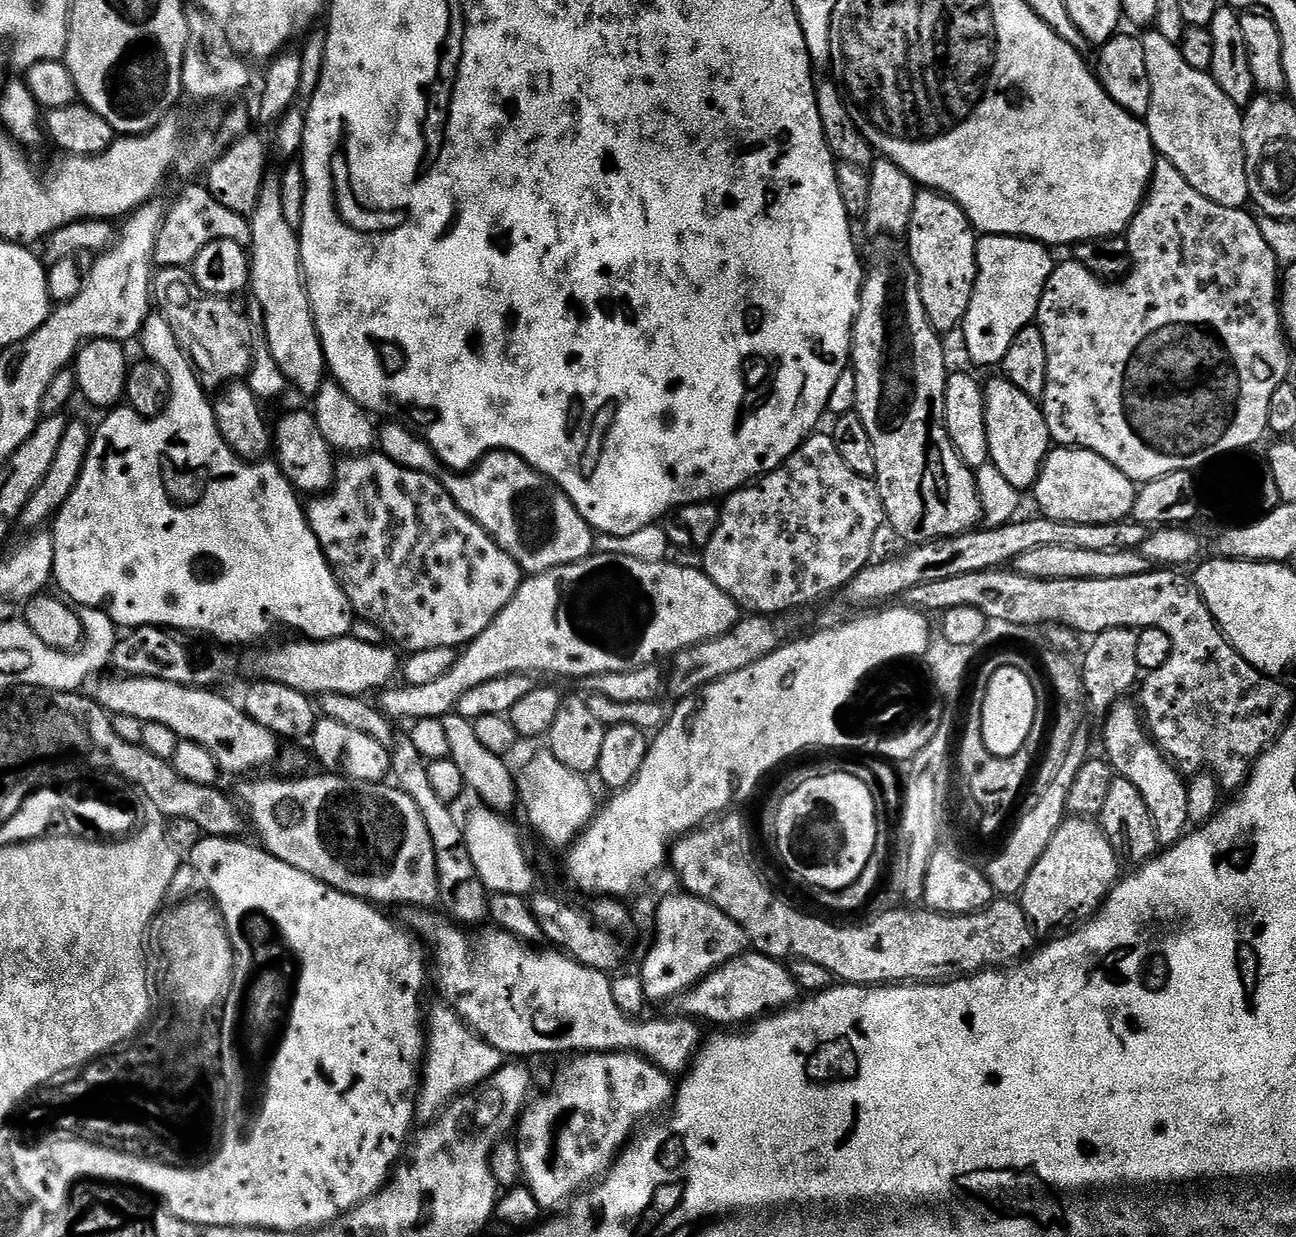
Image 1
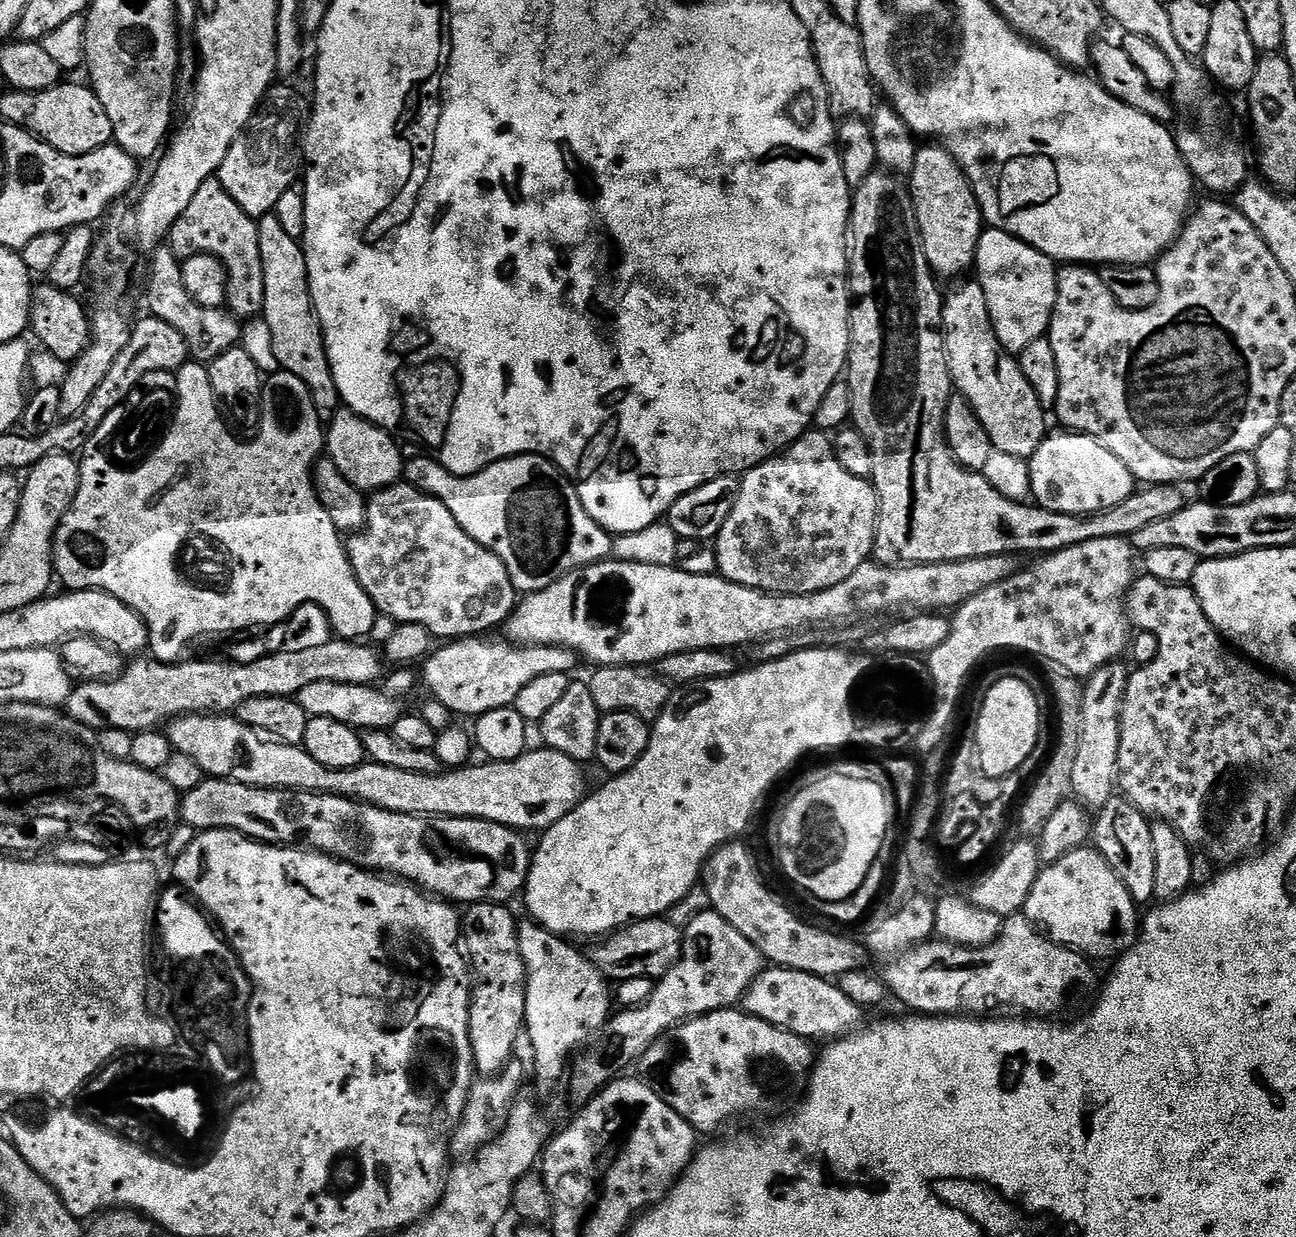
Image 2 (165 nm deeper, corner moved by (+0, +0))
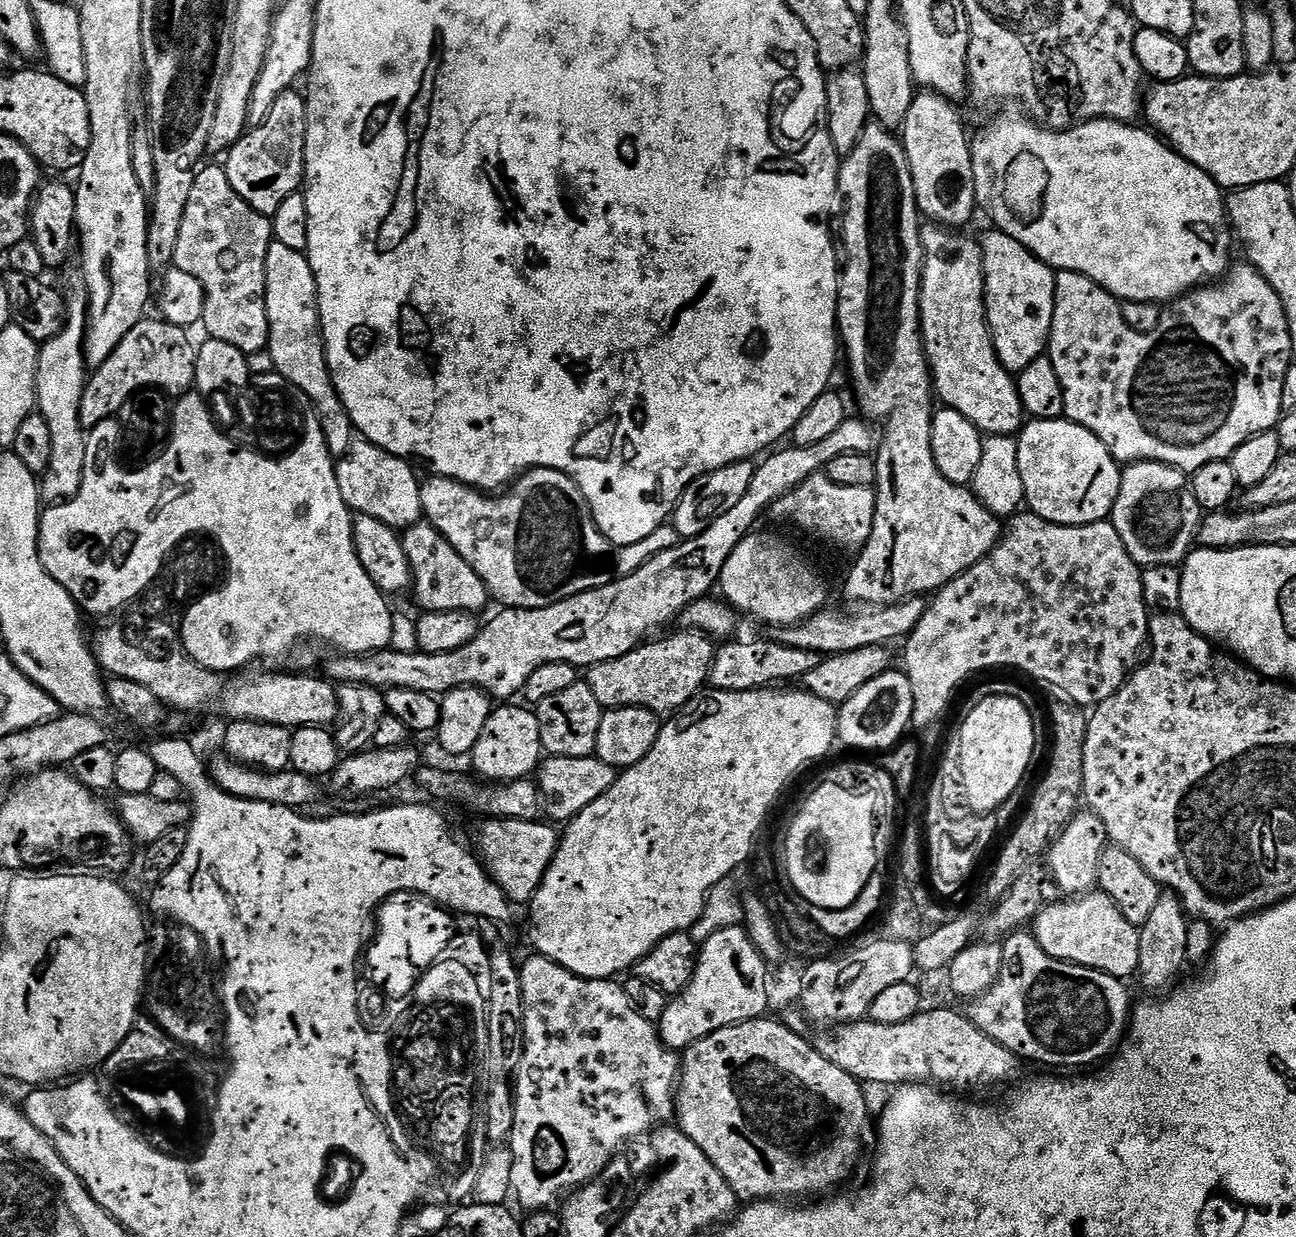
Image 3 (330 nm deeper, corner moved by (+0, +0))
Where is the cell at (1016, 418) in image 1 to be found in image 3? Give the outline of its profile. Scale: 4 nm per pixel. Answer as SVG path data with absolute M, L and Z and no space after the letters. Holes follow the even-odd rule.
M928 226L920 233L924 247L924 269L920 275L920 331L934 392L941 405L970 418L981 433L1015 437L1026 423L1026 413L1013 373L1000 364L988 330L988 314L984 307L984 252L975 239L972 241L970 237L960 235L964 234L943 226Z

